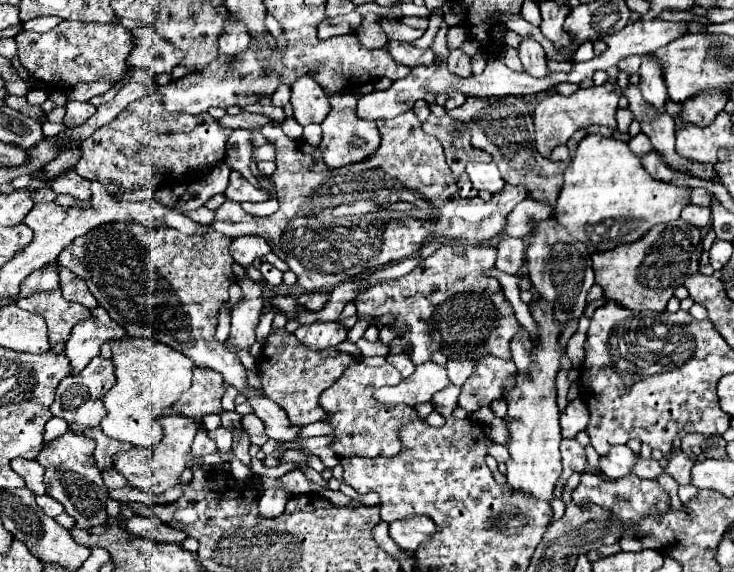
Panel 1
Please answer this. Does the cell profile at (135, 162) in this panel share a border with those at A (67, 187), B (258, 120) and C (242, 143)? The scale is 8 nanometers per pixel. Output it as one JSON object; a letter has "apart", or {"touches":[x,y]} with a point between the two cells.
{"A":{"touches":[81,175]},"B":{"touches":[225,127]},"C":{"touches":[225,145]}}

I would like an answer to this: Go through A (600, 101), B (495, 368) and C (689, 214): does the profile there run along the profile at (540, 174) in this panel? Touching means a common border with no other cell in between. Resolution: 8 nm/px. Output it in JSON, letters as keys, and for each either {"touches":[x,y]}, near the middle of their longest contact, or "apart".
{"A":{"touches":[533,137]},"B":"apart","C":"apart"}

